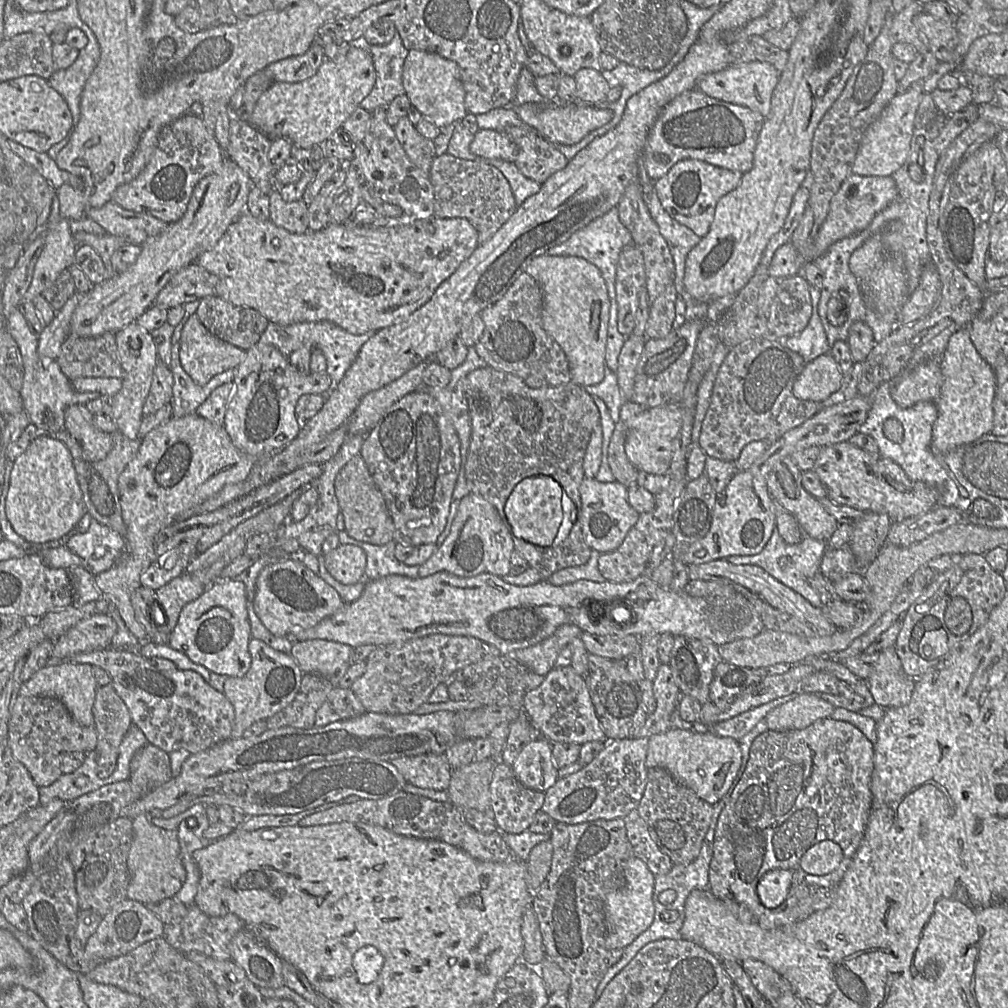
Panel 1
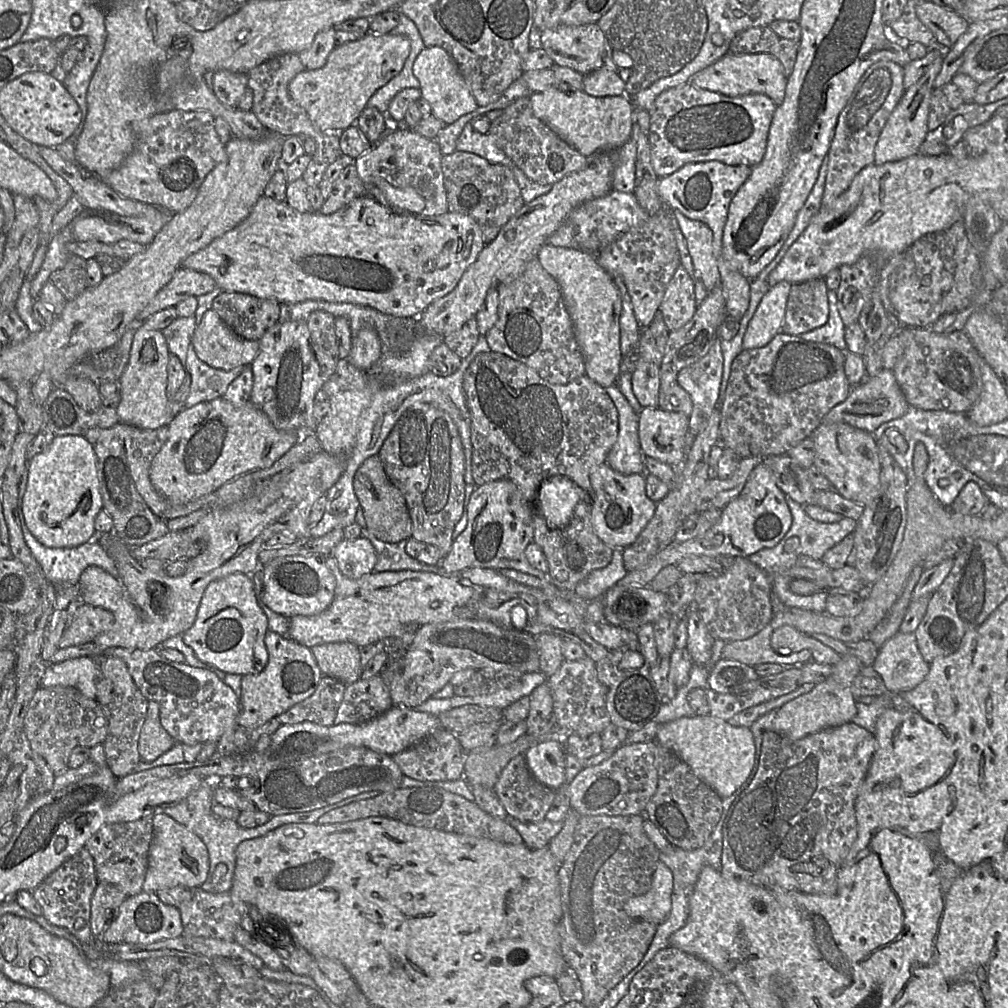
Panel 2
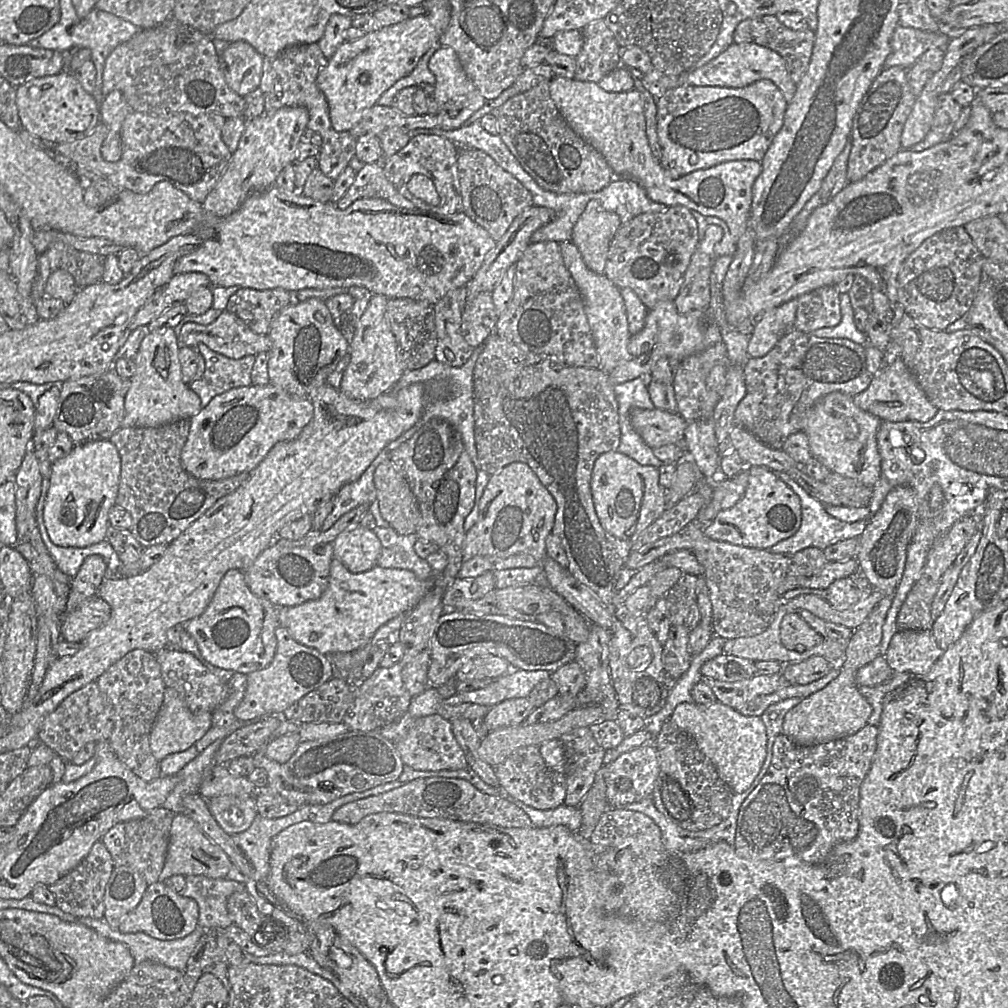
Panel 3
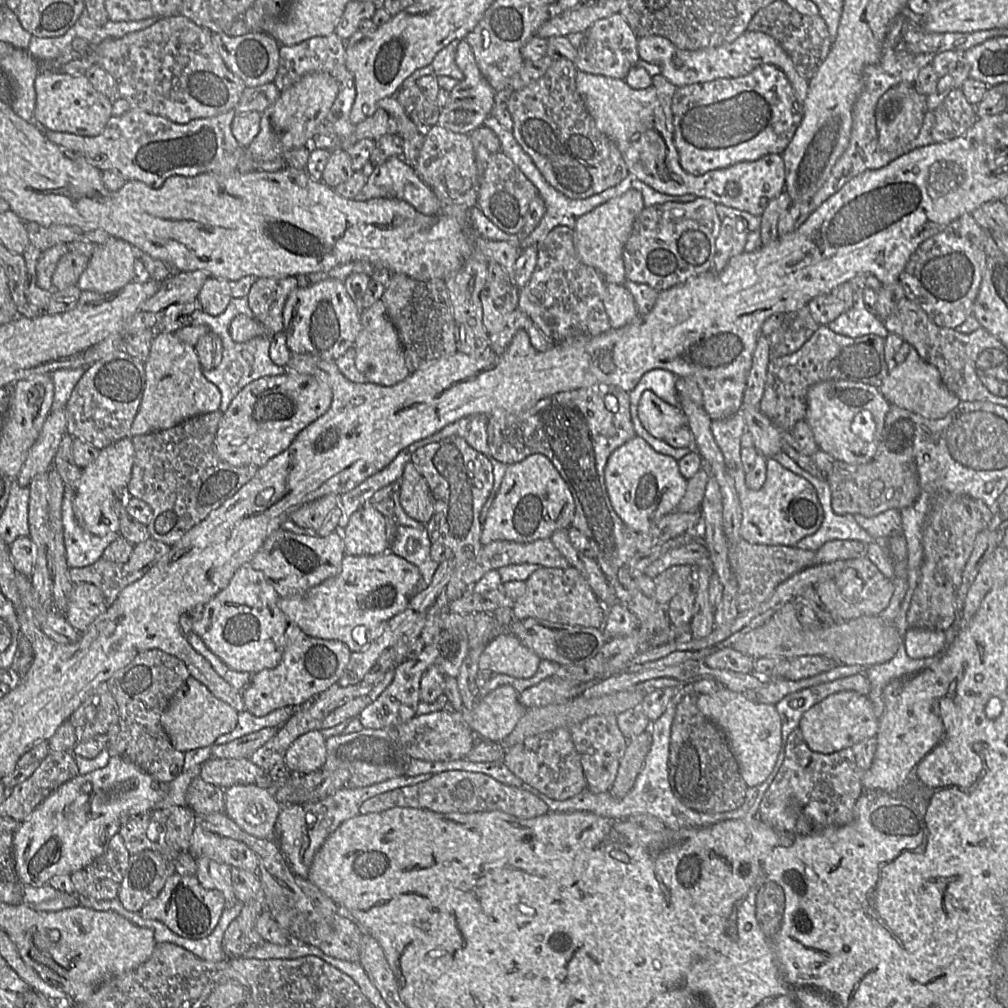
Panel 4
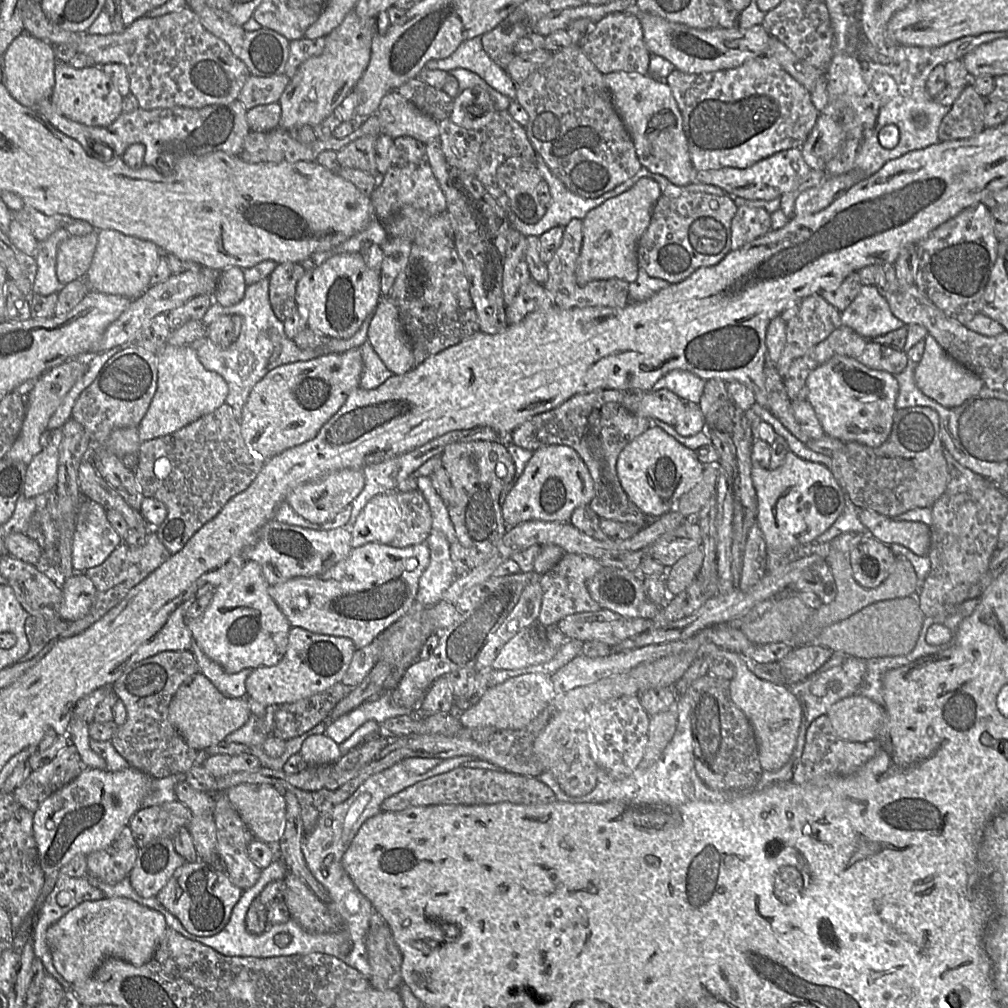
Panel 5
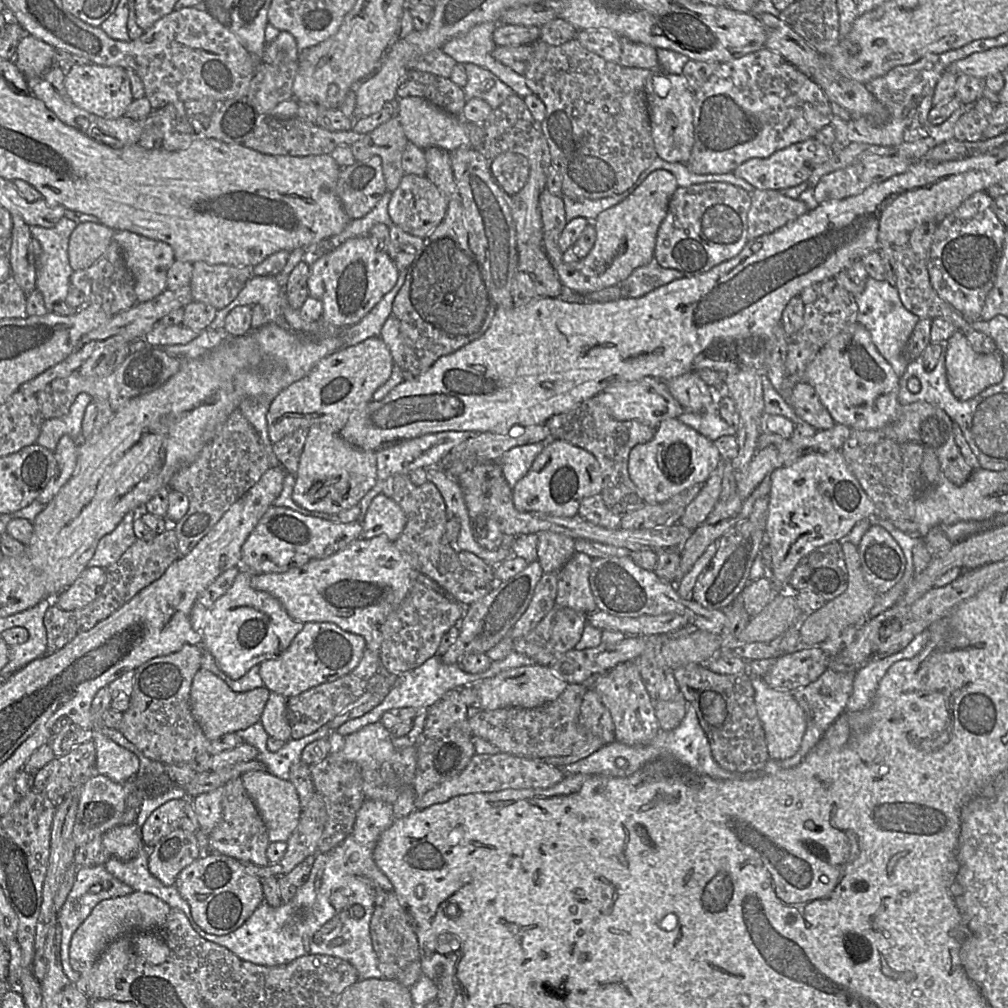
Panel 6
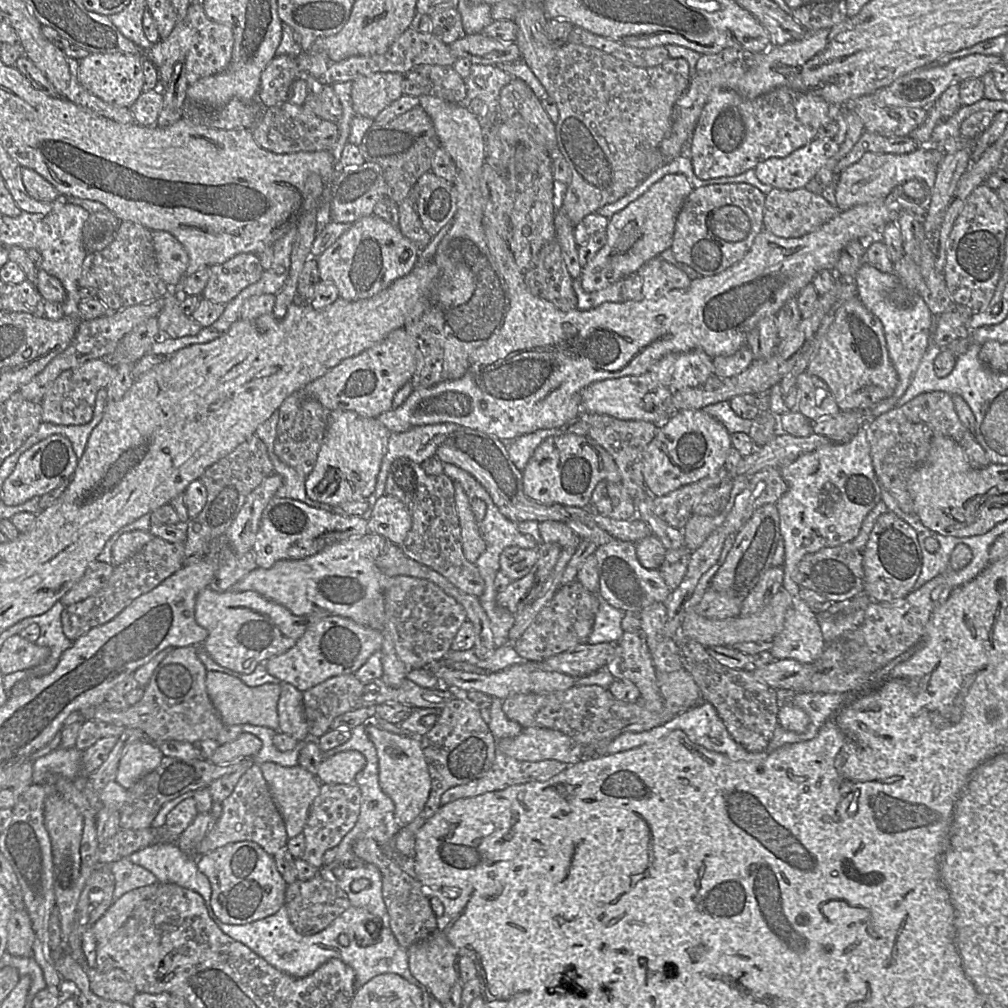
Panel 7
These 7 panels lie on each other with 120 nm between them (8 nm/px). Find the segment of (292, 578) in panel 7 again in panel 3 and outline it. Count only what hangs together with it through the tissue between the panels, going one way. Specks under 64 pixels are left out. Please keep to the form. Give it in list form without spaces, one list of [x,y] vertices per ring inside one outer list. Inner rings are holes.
[[[333,558],[328,586],[322,595],[297,606],[278,607],[279,625],[285,627],[298,643],[323,654],[354,652],[367,644],[382,625],[404,612],[412,611],[433,587],[434,577],[421,580],[410,570],[376,565],[368,571],[352,573],[338,559]]]

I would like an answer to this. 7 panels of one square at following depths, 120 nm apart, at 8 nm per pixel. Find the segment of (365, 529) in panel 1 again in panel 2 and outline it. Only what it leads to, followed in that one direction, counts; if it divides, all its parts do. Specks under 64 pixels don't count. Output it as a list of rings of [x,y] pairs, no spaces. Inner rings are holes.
[[[378,456],[367,458],[357,469],[353,488],[363,512],[365,528],[370,533],[386,543],[397,543],[411,538],[412,520],[405,499],[387,477]]]

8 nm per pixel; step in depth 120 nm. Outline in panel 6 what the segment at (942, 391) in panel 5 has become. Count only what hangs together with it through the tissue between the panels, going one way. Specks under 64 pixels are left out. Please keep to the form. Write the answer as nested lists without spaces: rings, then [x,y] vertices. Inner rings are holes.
[[[956,332],[946,342],[944,362],[948,386],[960,401],[973,398],[987,387],[999,383],[1004,377],[1001,353],[998,350],[989,354],[975,352],[966,337],[960,332]]]

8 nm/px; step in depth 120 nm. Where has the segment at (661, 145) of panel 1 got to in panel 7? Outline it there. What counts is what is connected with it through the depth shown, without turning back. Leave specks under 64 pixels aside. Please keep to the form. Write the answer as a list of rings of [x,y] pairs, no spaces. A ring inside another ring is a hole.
[[[787,87],[776,88],[755,99],[746,99],[729,89],[715,89],[711,92],[695,127],[687,155],[692,161],[694,174],[702,180],[732,177],[754,169],[770,158],[783,158],[793,151],[809,144],[818,137],[820,129],[835,120],[841,107],[829,104],[822,97],[799,92]]]

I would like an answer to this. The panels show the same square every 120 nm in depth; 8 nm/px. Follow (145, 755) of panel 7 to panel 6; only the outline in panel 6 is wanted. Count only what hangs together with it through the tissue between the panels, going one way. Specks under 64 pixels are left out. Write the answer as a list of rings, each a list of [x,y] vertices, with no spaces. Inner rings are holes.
[[[99,730],[94,731],[92,741],[96,749],[94,772],[118,783],[126,783],[137,774],[140,760],[136,754],[105,737]]]

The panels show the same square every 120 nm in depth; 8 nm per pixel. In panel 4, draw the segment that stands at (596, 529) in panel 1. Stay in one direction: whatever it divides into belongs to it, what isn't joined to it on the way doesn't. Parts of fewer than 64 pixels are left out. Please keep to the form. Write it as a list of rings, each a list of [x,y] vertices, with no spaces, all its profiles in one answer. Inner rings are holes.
[[[635,436],[614,450],[605,466],[604,478],[607,493],[615,512],[626,525],[638,534],[648,531],[662,517],[673,512],[687,488],[687,479],[681,475],[678,461],[671,456],[656,452],[639,436]]]

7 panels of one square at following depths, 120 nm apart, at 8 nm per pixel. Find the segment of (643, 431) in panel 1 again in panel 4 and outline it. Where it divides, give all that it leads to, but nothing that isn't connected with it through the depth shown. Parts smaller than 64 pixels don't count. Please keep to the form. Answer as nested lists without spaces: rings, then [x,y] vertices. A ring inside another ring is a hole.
[[[649,390],[642,395],[637,412],[647,432],[660,440],[685,425],[685,416],[679,407],[672,406]]]

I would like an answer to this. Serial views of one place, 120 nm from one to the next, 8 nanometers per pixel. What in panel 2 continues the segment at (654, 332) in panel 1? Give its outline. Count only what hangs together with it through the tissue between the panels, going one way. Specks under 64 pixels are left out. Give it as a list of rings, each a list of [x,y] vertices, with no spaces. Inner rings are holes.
[[[680,266],[669,282],[659,312],[668,332],[685,325],[695,314],[698,302],[695,294],[695,281]]]

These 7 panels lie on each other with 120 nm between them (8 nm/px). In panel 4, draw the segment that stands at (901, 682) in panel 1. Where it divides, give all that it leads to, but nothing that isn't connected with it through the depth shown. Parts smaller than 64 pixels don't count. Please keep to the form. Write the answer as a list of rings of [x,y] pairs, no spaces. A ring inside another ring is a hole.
[[[909,628],[903,635],[903,647],[912,659],[934,657],[946,647],[946,632]]]

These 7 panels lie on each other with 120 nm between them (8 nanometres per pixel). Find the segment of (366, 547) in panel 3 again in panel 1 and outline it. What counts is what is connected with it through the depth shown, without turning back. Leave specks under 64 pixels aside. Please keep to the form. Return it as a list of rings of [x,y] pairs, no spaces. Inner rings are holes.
[[[340,544],[325,557],[328,573],[344,585],[353,585],[365,580],[367,555],[359,546]]]

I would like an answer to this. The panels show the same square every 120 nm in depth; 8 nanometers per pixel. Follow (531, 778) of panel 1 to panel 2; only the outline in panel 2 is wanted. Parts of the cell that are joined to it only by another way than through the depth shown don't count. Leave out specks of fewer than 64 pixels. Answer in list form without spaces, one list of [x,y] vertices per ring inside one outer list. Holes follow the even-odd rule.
[[[545,739],[524,754],[533,776],[543,785],[557,790],[566,778],[565,749],[560,739]]]

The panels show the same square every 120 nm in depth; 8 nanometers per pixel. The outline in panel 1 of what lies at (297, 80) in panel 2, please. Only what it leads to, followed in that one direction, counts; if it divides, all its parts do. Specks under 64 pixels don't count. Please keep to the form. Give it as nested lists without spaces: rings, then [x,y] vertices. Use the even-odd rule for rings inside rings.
[[[353,46],[341,61],[325,58],[316,74],[302,82],[274,82],[261,95],[251,114],[242,117],[269,138],[284,138],[294,148],[310,149],[341,129],[371,92],[376,77],[369,47]]]

